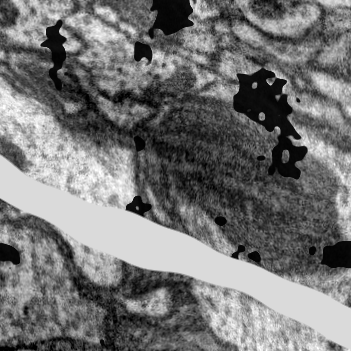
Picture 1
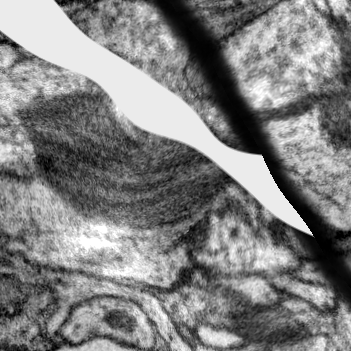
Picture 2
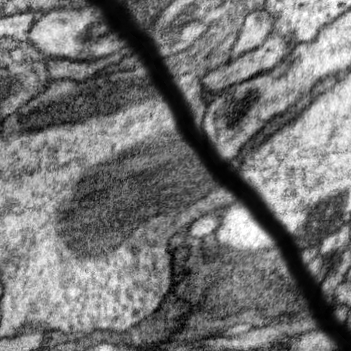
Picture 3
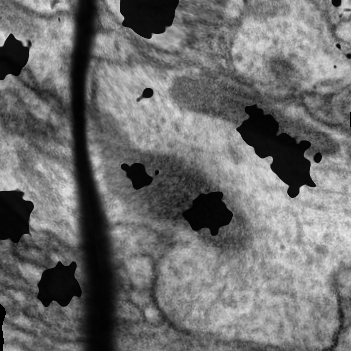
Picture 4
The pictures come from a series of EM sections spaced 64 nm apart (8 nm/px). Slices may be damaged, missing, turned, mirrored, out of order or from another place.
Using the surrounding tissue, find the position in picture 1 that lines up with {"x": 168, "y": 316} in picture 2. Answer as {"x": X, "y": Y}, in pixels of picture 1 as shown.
{"x": 219, "y": 20}

